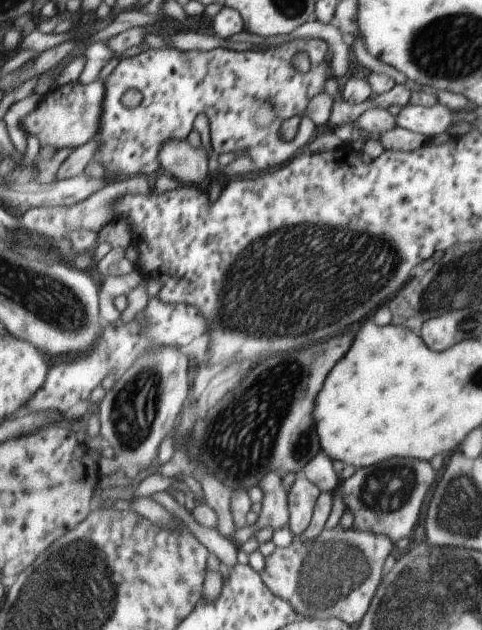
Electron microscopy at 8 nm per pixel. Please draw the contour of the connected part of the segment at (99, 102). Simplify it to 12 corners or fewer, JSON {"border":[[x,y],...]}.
{"border":[[105,80],[60,85],[20,119],[39,148],[100,133]]}

